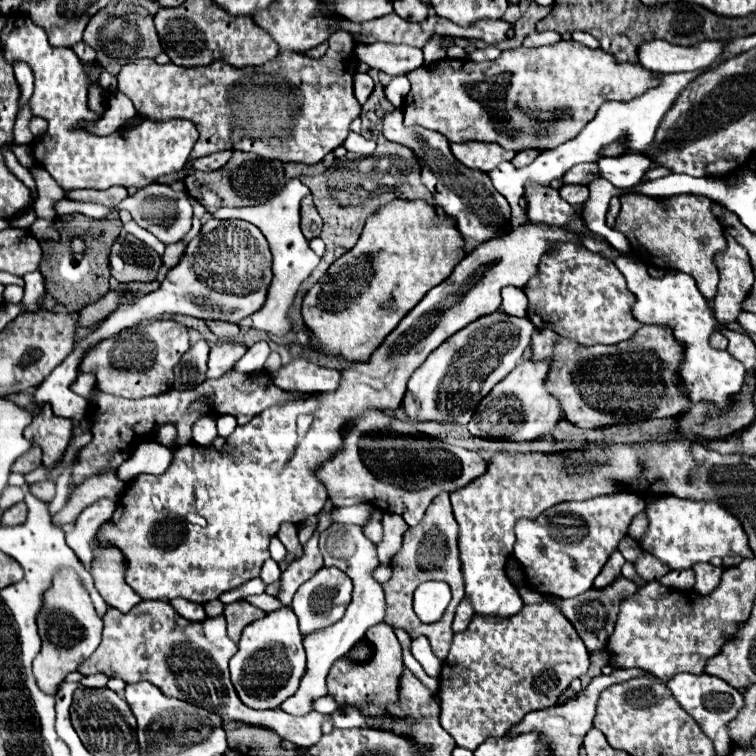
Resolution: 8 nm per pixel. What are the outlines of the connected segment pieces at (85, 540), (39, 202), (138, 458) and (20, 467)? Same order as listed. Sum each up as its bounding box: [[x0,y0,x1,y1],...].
[[66,498,116,568],[30,166,66,220],[118,440,172,482],[12,446,42,474]]

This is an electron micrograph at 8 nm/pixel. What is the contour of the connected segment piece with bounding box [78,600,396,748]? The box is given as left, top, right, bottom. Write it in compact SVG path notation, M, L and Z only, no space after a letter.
M142 600L130 612L122 614L116 608L110 608L104 614L104 632L102 642L96 652L80 664L82 674L106 674L110 678L122 678L124 682L148 680L156 684L164 694L186 700L194 706L202 706L208 712L220 714L224 720L242 720L246 724L258 724L274 730L282 740L290 740L296 746L311 747L321 738L321 726L324 720L332 720L336 728L358 728L370 726L372 722L388 724L396 722L390 714L380 714L368 718L358 708L344 706L334 714L324 716L316 711L305 716L292 716L282 708L276 710L252 710L242 704L238 698L228 672L228 660L236 654L238 646L226 636L226 622L222 616L206 618L202 622L188 622L164 600Z

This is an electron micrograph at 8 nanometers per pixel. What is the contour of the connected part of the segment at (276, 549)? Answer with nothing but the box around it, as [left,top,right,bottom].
[270,538,288,562]

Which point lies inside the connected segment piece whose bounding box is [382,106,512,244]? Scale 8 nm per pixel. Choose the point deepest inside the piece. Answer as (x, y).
(481, 213)

